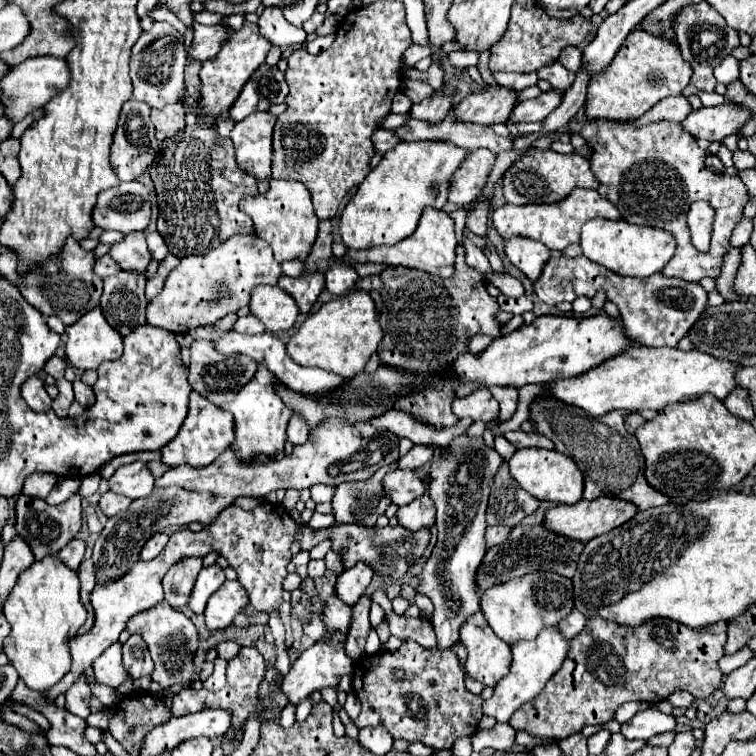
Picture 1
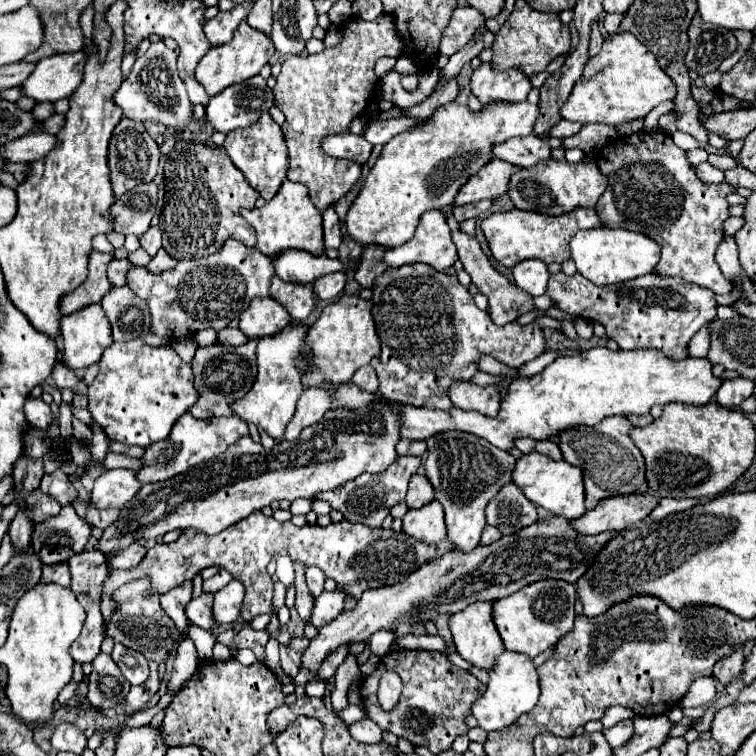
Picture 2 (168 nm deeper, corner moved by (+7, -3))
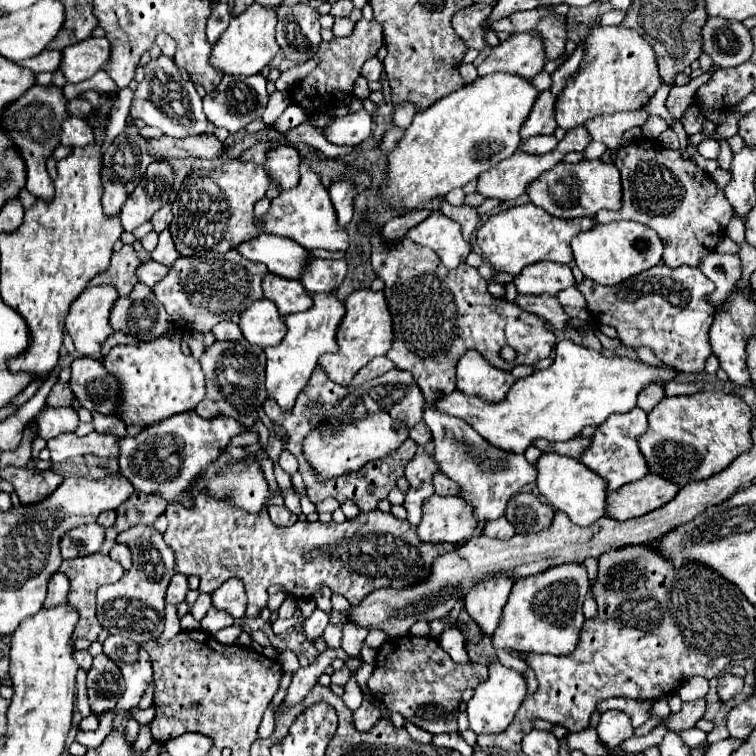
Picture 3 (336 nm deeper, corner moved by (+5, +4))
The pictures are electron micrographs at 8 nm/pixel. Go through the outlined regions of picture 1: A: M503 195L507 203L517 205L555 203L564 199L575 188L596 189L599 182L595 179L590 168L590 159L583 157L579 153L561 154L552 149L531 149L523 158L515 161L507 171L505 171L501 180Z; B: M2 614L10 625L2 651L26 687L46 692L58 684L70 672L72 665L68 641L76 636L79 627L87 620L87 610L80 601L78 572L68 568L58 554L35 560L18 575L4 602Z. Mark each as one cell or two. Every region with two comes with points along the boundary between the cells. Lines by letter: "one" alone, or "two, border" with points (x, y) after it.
A: one
B: one

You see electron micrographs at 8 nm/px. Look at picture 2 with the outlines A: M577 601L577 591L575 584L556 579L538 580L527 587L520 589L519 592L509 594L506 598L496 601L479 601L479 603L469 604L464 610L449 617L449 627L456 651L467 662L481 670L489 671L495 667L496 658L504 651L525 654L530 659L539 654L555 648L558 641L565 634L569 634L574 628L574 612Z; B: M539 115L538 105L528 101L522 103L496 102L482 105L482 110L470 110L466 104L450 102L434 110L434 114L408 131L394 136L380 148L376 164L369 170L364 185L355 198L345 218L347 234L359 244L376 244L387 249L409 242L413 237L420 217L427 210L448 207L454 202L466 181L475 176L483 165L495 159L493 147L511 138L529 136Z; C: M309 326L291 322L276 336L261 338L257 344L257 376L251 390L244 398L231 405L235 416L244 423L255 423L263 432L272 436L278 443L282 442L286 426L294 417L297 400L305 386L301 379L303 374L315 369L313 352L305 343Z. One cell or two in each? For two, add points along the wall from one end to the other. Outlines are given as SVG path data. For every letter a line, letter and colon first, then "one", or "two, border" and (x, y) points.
A: two, border (493, 601), (492, 621), (495, 624), (505, 650)
B: one
C: one

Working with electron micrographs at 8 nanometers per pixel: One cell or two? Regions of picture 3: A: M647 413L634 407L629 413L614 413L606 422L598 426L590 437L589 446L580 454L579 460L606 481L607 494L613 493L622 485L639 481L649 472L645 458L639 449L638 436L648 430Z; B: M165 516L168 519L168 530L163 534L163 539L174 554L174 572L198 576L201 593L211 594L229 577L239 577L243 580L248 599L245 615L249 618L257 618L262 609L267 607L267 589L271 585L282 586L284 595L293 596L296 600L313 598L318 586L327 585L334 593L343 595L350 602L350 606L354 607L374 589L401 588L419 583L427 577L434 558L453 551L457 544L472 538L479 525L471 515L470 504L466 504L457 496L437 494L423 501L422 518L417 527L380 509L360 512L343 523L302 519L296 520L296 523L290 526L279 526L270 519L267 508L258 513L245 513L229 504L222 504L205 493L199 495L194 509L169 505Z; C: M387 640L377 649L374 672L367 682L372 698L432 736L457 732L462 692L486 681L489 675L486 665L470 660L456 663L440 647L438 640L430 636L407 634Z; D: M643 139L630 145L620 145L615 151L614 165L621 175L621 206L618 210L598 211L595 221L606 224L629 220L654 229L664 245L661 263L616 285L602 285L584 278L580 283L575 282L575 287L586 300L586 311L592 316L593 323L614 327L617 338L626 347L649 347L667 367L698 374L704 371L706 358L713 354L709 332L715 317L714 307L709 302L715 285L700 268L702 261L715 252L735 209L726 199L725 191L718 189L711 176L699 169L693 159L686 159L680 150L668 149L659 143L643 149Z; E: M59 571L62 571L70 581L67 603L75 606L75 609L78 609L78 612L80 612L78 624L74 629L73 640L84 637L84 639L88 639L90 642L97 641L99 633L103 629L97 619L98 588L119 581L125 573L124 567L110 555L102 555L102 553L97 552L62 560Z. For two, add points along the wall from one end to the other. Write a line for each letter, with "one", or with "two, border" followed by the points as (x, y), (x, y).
A: one
B: two, border (417, 527), (416, 533), (420, 540), (449, 542), (455, 545)
C: one
D: two, border (661, 262), (672, 267), (685, 264), (690, 267), (699, 268)
E: one

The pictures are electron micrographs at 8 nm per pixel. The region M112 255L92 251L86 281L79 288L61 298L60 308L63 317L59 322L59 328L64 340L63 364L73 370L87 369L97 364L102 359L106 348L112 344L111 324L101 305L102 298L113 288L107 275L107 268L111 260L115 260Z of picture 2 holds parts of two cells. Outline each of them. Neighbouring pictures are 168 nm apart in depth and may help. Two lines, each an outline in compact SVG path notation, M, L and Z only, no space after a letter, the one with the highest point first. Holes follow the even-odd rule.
M92 251L89 257L89 274L79 288L73 290L61 298L60 308L63 316L73 314L80 308L88 307L88 304L101 303L102 298L111 291L111 284L107 275L107 268L111 260L115 260L113 254Z
M101 303L88 304L88 307L63 316L59 322L59 328L64 340L63 364L73 370L87 369L100 362L106 348L113 341L111 324L105 316Z

